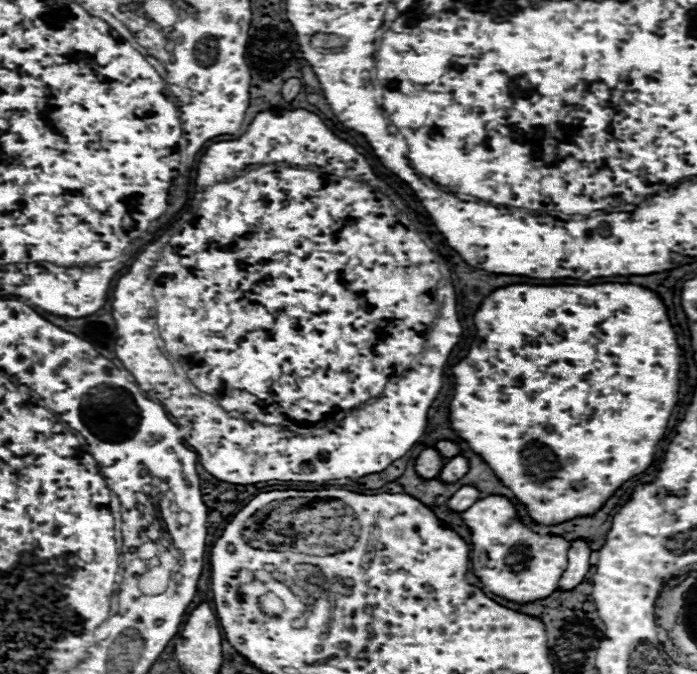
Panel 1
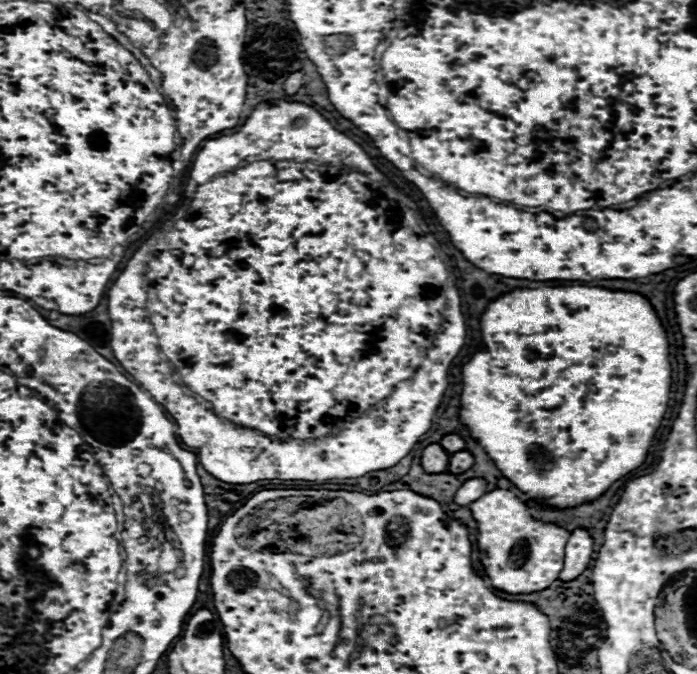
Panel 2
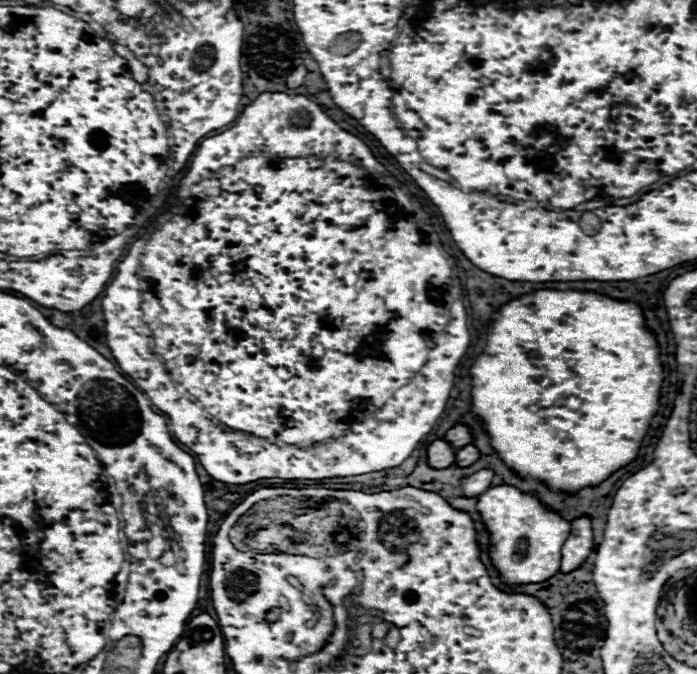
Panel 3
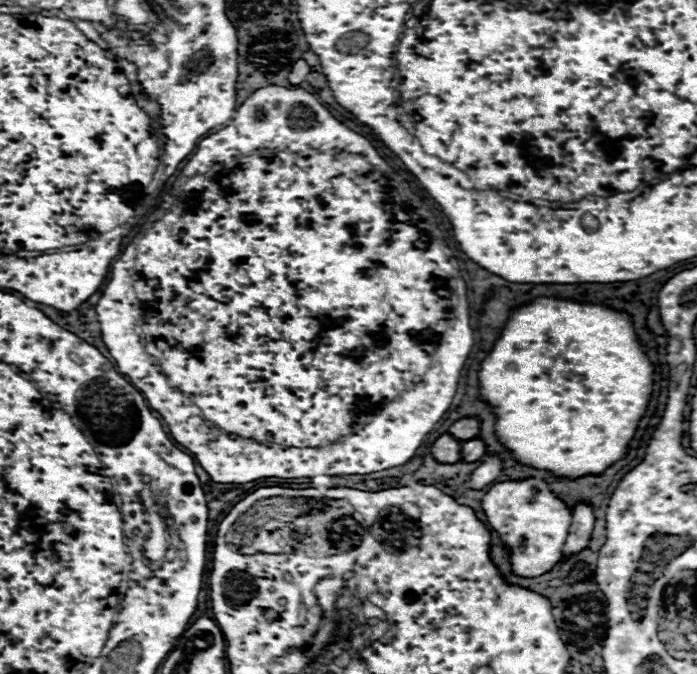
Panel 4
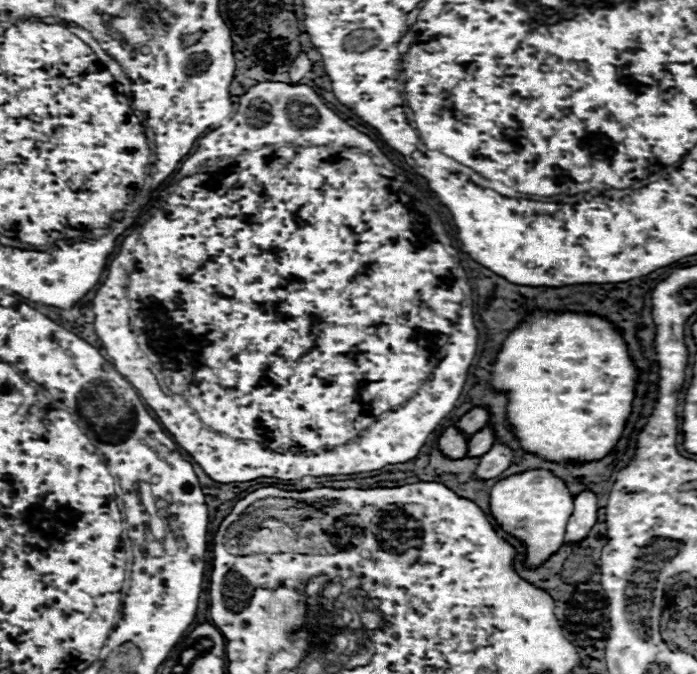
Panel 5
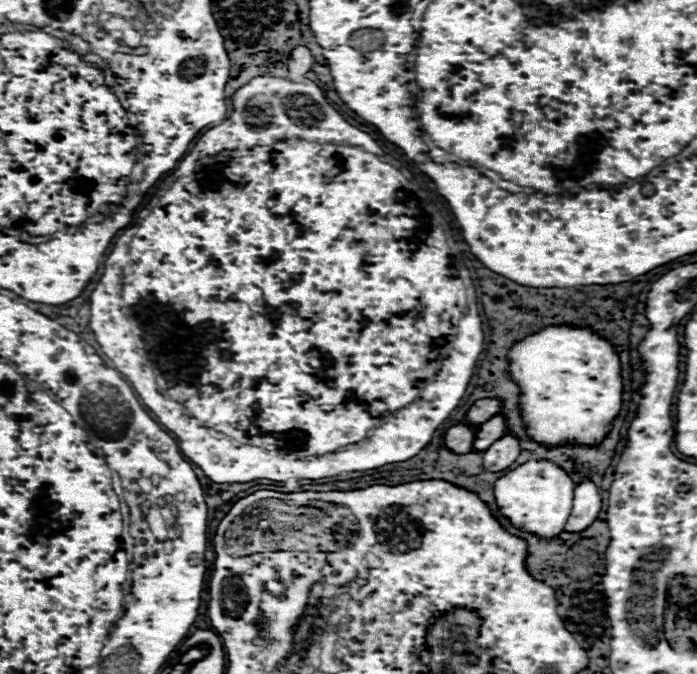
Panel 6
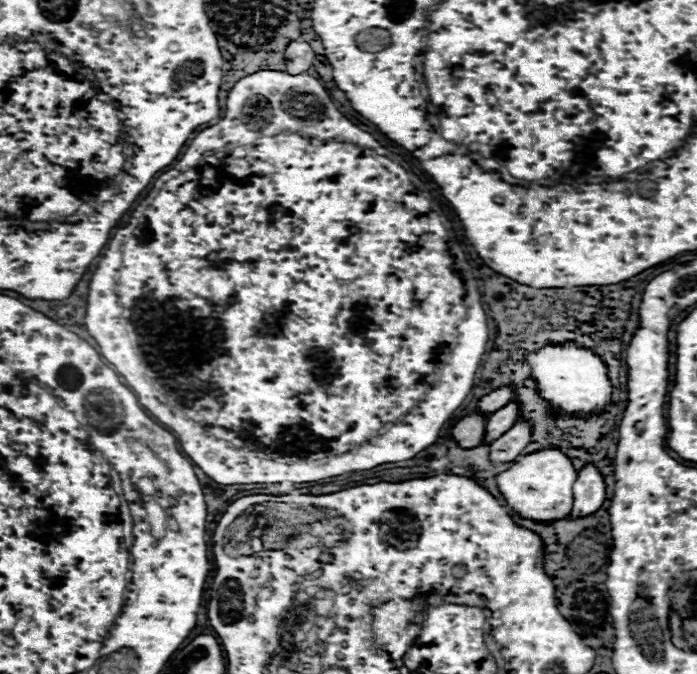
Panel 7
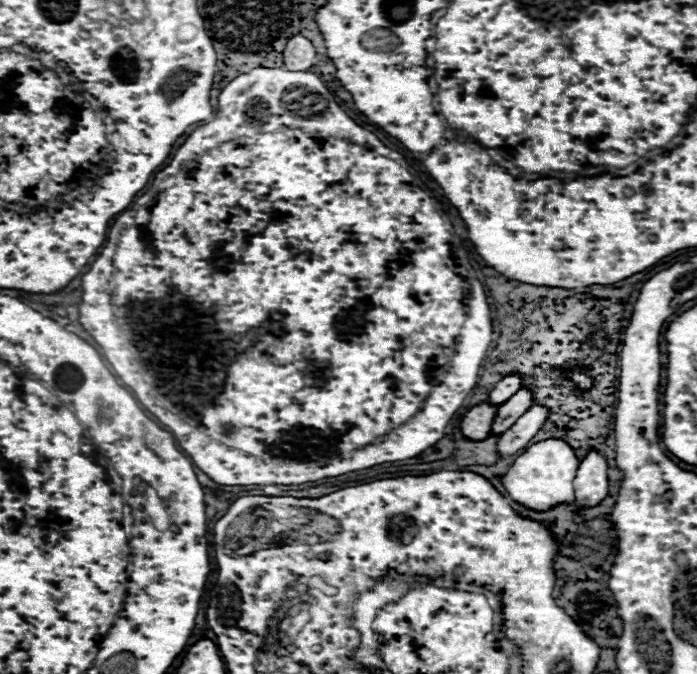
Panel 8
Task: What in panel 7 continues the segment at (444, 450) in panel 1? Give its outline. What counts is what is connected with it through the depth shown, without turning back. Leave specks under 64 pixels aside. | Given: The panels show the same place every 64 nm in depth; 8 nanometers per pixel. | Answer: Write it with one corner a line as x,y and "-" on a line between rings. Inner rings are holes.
500,386
498,390
490,392
488,396
484,396
480,402
478,402
478,412
484,412
484,414
492,414
496,410
500,410
500,406
506,406
508,400
512,400
512,392
514,388
512,386

